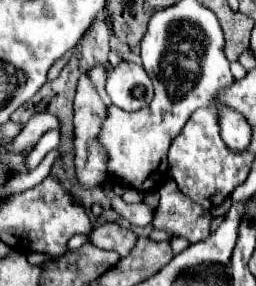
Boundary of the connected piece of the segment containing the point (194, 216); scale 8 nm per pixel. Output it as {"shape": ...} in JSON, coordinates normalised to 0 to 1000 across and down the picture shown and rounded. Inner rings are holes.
{"shape":[[[648,626],[625,661],[625,717],[602,745],[594,794],[633,801],[672,829],[719,829],[742,850],[797,843],[820,822],[820,738],[703,675],[688,633]]]}

